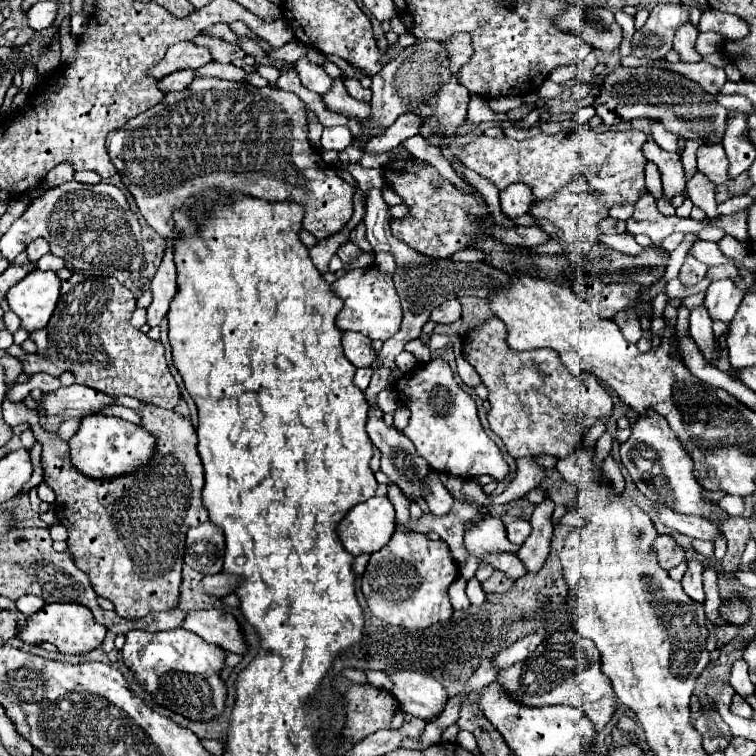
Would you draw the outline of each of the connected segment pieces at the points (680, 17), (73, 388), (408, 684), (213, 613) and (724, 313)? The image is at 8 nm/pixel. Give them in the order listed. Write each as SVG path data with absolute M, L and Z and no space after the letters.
M660 3L650 11L642 29L632 37L632 53L638 58L660 60L672 49L672 37L680 25L690 19L682 3Z
M74 383L70 387L60 387L56 393L44 395L42 405L48 415L56 415L62 409L82 409L86 413L94 413L108 405L116 405L116 397L96 393L94 389Z
M386 671L392 679L392 695L400 701L400 709L420 719L432 719L440 715L448 701L446 689L428 673L418 671Z
M220 609L190 611L184 621L184 629L200 635L206 643L214 643L226 651L240 655L248 651L248 643L232 613Z
M722 279L710 283L704 299L704 307L708 309L708 315L712 321L722 321L730 323L732 317L736 315L736 309L742 301L744 293L734 285L732 279Z

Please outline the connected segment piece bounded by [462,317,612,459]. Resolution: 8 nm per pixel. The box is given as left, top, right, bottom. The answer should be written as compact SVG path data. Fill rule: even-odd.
M490 317L466 333L462 341L462 357L482 377L482 385L488 389L488 401L492 405L488 413L490 429L504 441L514 459L536 455L564 459L580 447L580 439L596 419L606 419L612 413L612 397L596 377L590 373L582 373L580 377L568 373L556 351L508 349L506 327L498 317ZM578 413L584 415L586 425L572 423L570 427L566 415Z

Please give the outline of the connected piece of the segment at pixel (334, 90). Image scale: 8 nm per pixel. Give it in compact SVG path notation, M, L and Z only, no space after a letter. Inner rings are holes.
M340 77L334 79L330 91L324 93L322 99L324 99L324 103L330 111L342 113L342 115L346 115L350 119L356 119L356 121L364 121L364 117L368 117L368 113L370 113L370 105L364 105L364 103L360 103L354 97L348 95Z

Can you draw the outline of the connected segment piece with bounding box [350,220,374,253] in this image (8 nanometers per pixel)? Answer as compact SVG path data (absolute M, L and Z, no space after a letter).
M362 220L354 230L350 233L350 241L358 245L365 253L374 252L373 248L366 239L366 228L364 225L364 220Z

